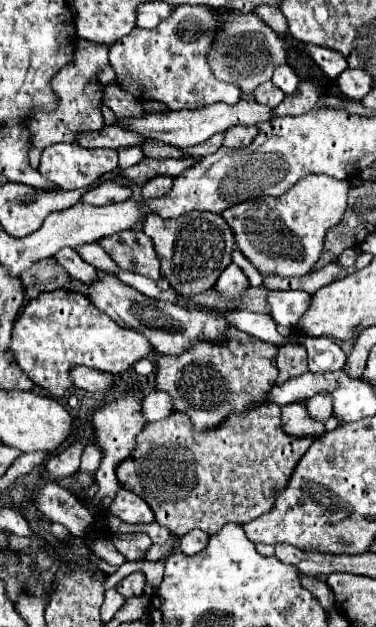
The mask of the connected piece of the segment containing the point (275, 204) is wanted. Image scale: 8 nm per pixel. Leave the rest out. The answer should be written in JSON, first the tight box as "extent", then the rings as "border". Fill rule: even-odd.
{"extent":[221,175,351,279],"border":[[[307,175],[307,179],[299,179],[299,183],[295,183],[295,187],[291,187],[291,191],[287,191],[287,195],[279,199],[271,199],[271,197],[249,199],[235,207],[229,207],[227,211],[221,213],[221,217],[229,223],[235,235],[237,249],[257,267],[263,279],[271,275],[303,277],[303,275],[309,275],[313,265],[317,263],[323,251],[325,233],[343,219],[343,213],[347,209],[349,187],[351,187],[349,181],[337,181],[327,175]]]}

